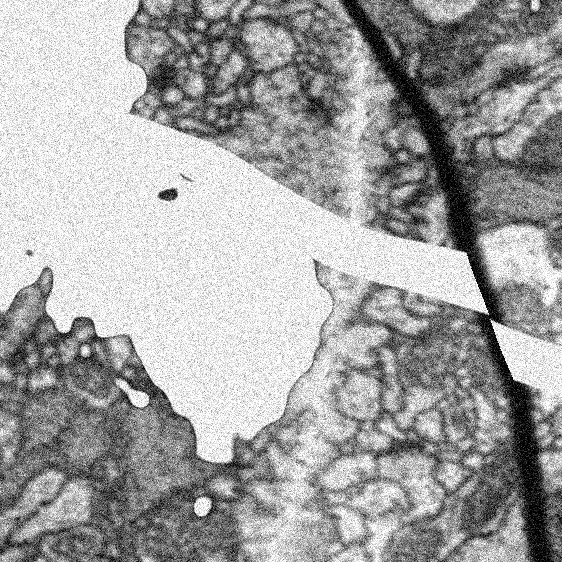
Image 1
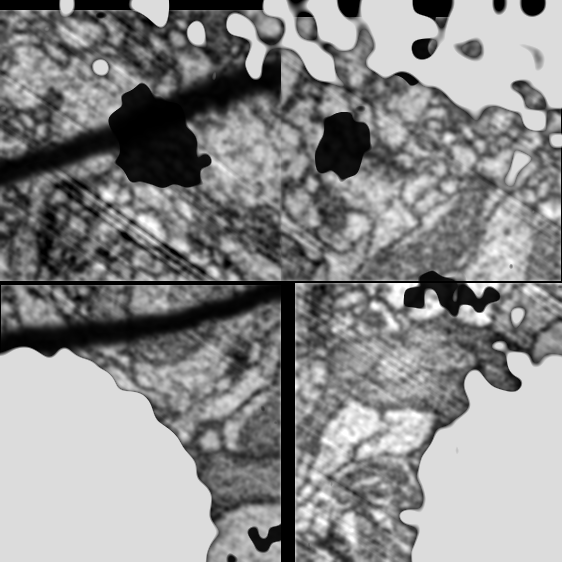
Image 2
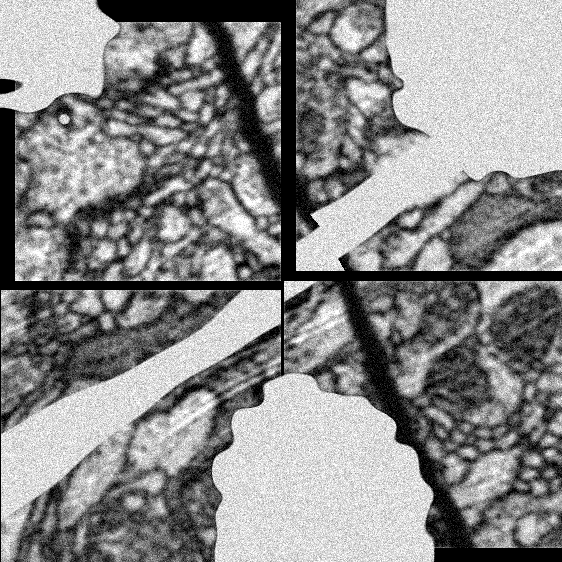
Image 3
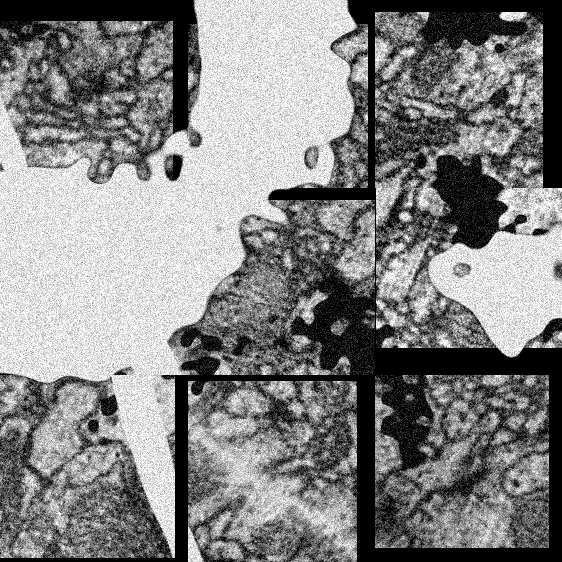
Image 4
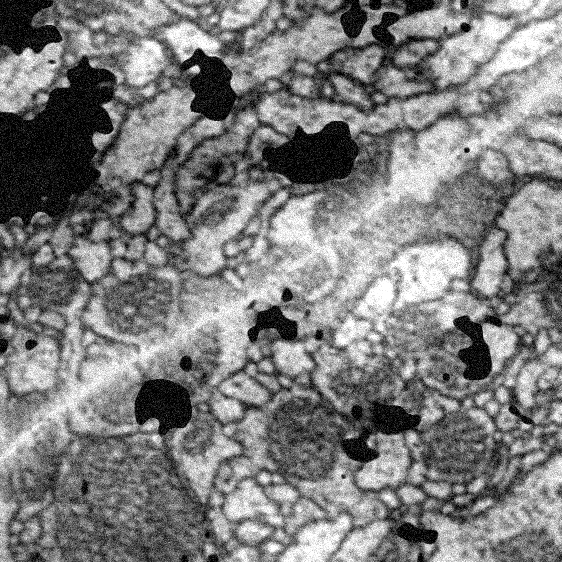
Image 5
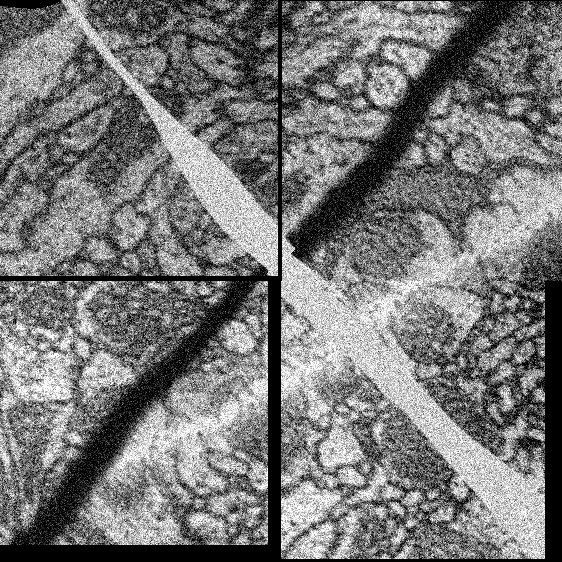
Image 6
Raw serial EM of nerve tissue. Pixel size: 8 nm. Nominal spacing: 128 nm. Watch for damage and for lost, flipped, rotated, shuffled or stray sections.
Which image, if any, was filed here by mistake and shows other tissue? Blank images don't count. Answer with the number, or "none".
none

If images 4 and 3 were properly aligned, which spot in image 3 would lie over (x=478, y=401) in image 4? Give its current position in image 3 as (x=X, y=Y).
(x=475, y=450)

